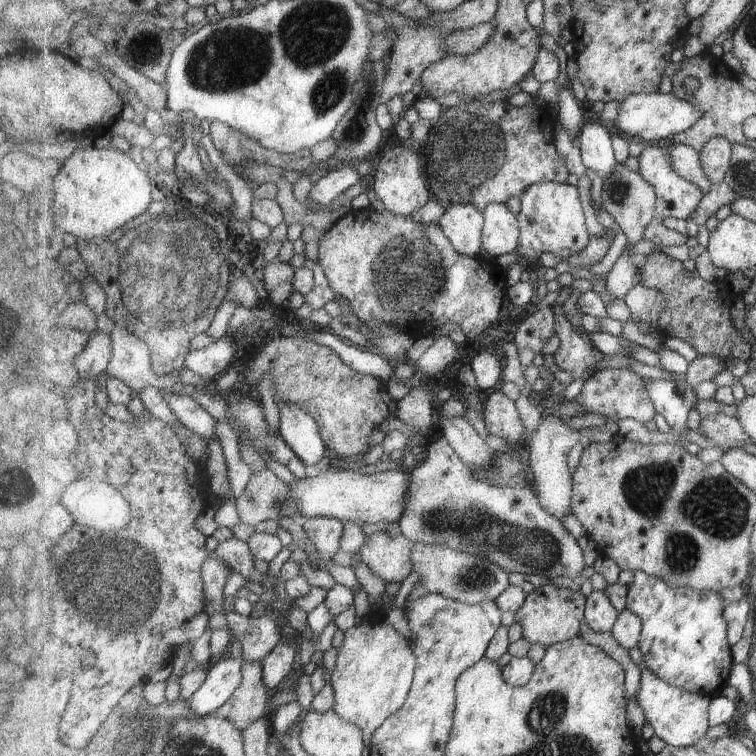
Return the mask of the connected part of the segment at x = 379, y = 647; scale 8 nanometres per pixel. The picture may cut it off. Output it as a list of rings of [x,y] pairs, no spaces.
[[[360,621],[347,630],[341,650],[337,650],[335,669],[327,680],[336,694],[335,712],[349,722],[357,724],[364,733],[367,747],[373,734],[391,714],[395,714],[411,690],[418,667],[412,642],[383,622]]]

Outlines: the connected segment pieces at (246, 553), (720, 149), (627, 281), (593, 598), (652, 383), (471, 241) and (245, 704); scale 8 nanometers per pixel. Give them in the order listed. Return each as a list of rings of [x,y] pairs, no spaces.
[[[235,537],[219,543],[215,554],[222,559],[233,571],[241,572],[245,578],[255,576],[255,558],[249,543],[241,542]]]
[[[725,137],[712,138],[700,152],[700,158],[711,182],[724,182],[727,172],[732,167],[734,144]]]
[[[625,251],[607,275],[605,288],[615,299],[624,300],[625,295],[642,280],[640,268],[631,262],[631,258],[632,254]]]
[[[593,591],[587,597],[584,618],[595,632],[612,631],[619,614],[604,591]]]
[[[683,378],[679,382],[645,379],[645,382],[657,412],[665,418],[671,430],[679,434],[689,432],[689,412],[696,408],[699,398],[687,379]]]
[[[455,204],[445,210],[439,224],[453,246],[467,256],[480,257],[483,246],[485,215],[474,204]]]
[[[243,661],[243,680],[233,696],[210,716],[231,720],[241,731],[267,716],[269,692],[263,676],[262,662]]]

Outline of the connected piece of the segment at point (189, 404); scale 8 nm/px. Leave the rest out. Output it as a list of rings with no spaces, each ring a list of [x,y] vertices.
[[[163,392],[169,408],[173,410],[173,415],[187,428],[190,428],[195,434],[207,440],[213,440],[213,438],[217,437],[217,430],[215,430],[217,420],[201,404],[197,404],[195,398],[191,398],[191,395]]]

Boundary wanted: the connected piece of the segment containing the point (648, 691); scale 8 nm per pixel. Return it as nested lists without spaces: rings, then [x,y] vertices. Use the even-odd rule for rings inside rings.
[[[642,666],[641,690],[638,702],[641,704],[646,721],[654,729],[654,734],[667,745],[674,747],[690,747],[705,738],[709,730],[709,709],[712,697],[704,693],[693,693],[658,677],[651,669]]]

